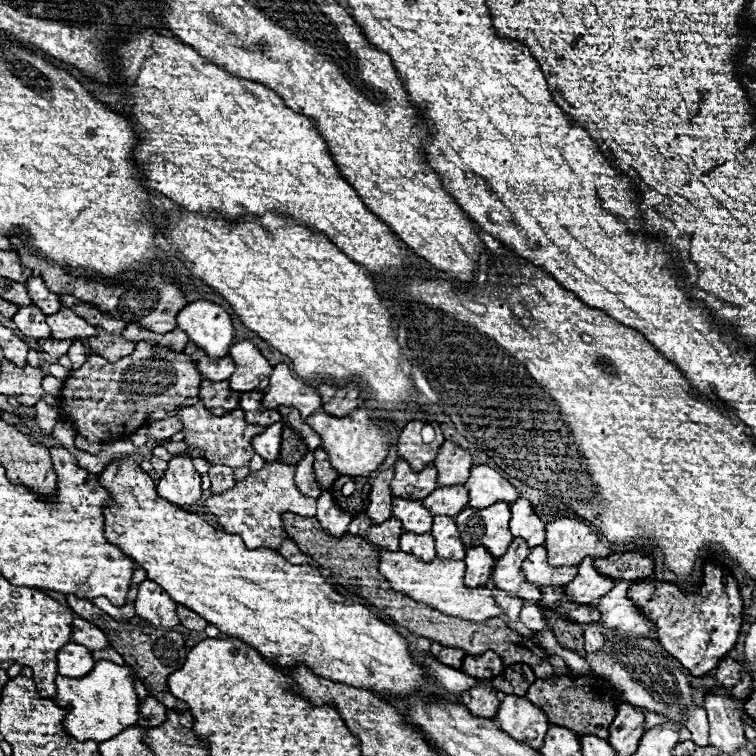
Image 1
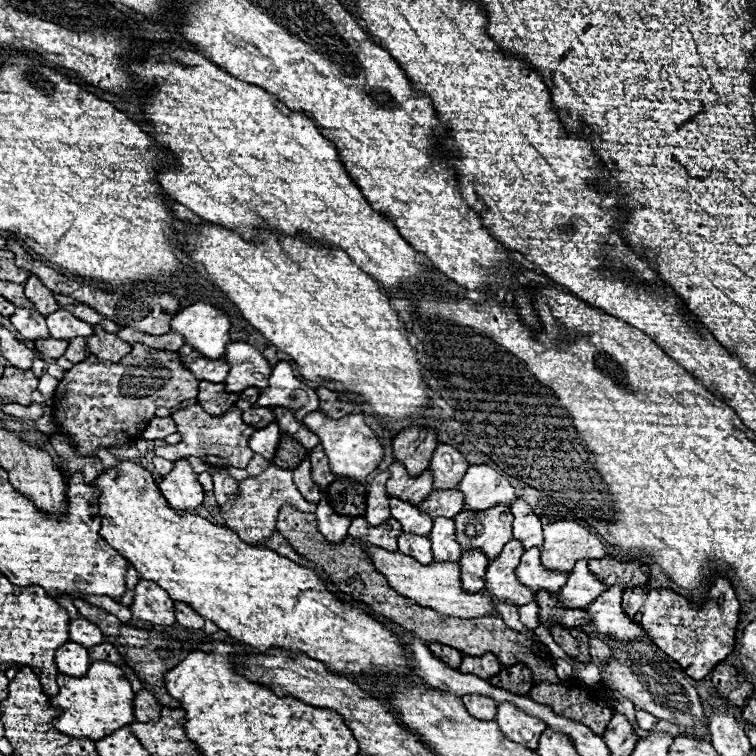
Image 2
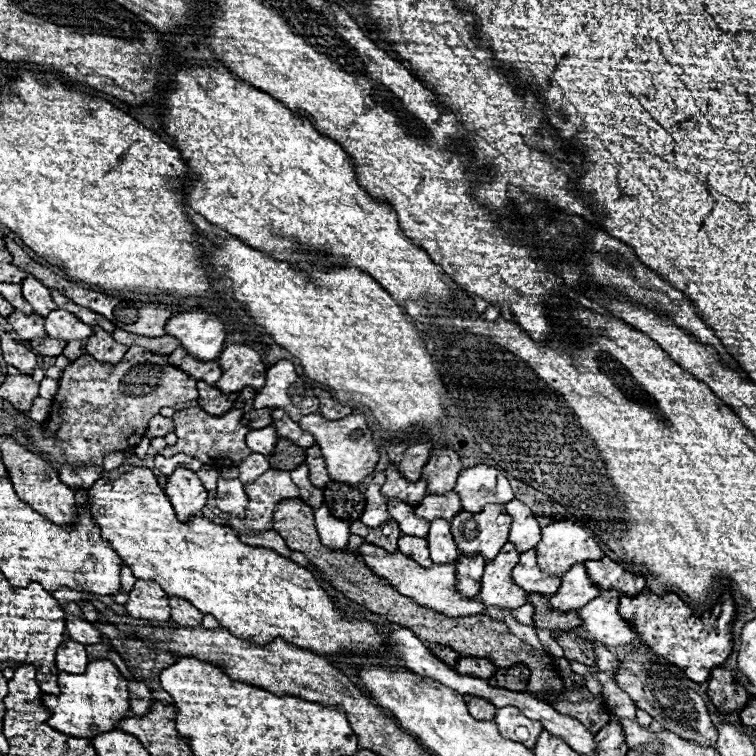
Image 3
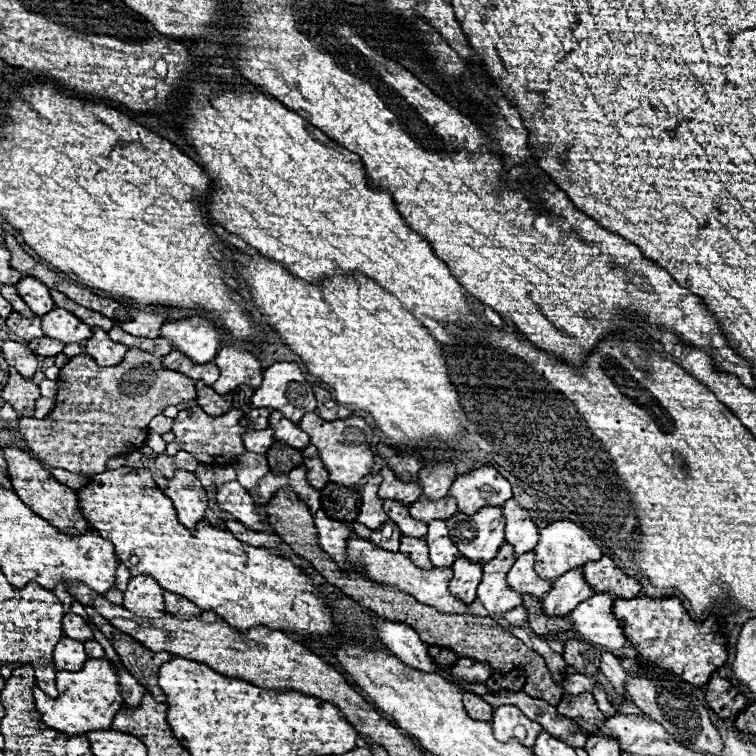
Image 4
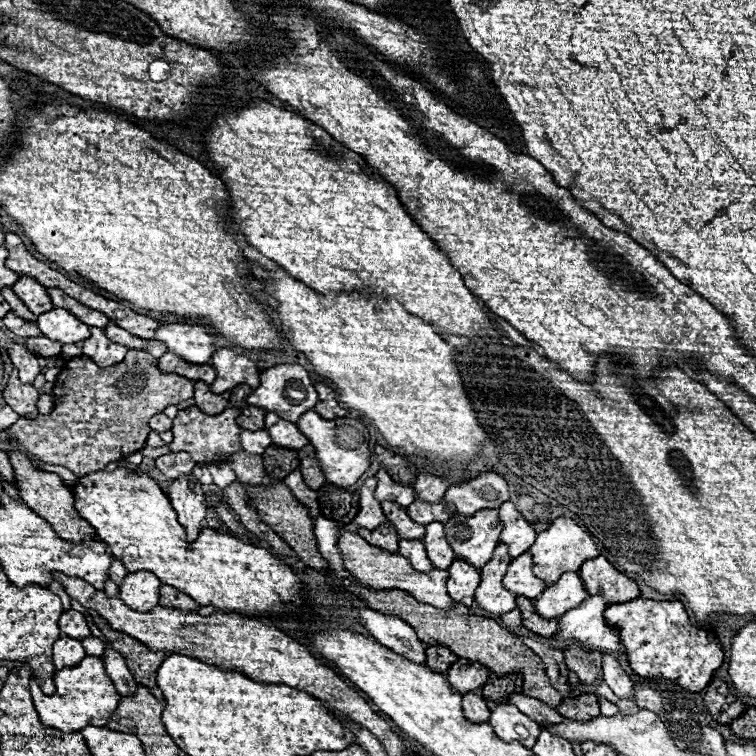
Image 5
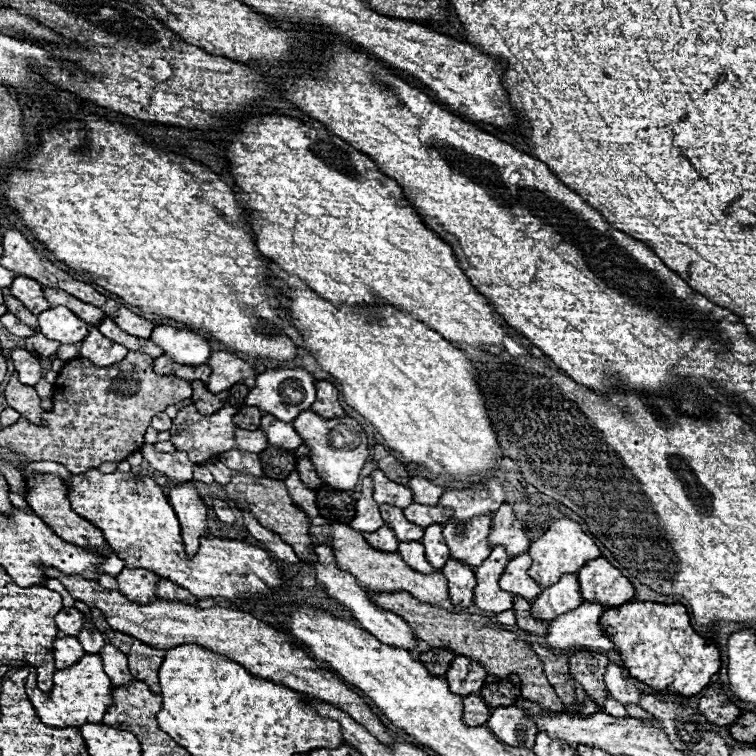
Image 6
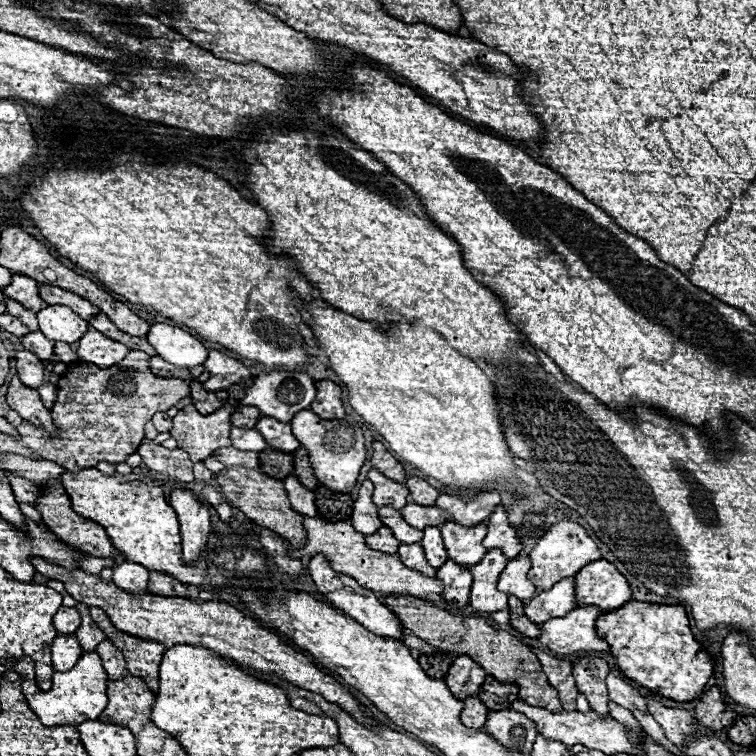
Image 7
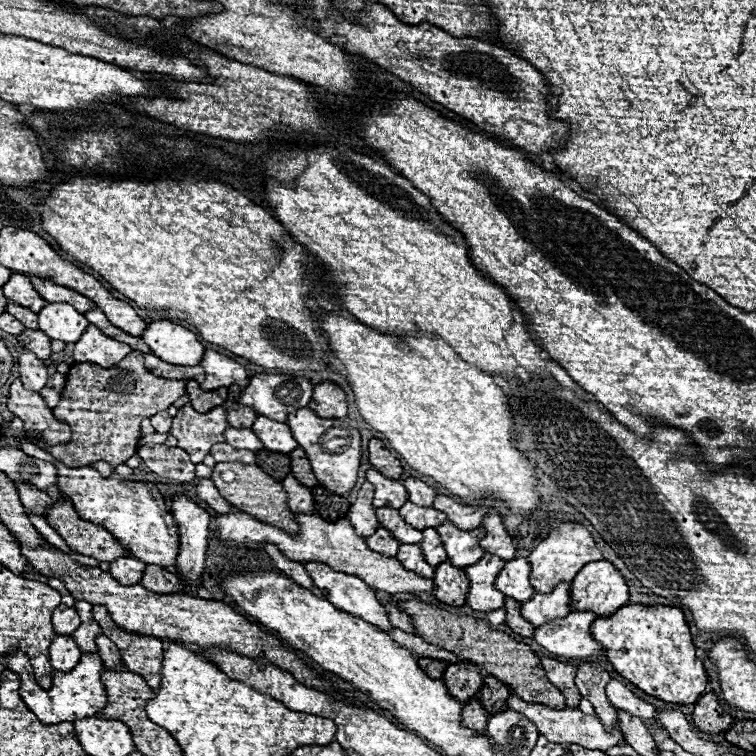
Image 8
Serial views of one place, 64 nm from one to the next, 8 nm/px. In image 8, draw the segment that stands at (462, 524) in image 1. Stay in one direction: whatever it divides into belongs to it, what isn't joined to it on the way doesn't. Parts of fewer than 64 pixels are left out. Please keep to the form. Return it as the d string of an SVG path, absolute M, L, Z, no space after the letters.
M444 522L442 526L436 528L444 548L448 552L448 560L458 566L458 568L466 568L470 564L476 564L482 556L484 550L480 548L480 540L484 538L484 528L476 528L476 530L460 530L450 522Z

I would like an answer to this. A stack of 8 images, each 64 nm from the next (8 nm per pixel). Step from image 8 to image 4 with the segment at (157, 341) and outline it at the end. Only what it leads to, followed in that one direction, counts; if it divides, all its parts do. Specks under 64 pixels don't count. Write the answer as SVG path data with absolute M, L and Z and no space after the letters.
M192 316L166 322L160 330L162 338L168 338L176 350L184 352L196 364L212 362L220 350L222 332L204 316Z

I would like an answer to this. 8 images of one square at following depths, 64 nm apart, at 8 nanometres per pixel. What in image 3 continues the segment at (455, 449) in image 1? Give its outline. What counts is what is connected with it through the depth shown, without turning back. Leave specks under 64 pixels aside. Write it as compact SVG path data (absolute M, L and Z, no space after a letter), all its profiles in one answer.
M450 448L432 450L432 456L422 472L422 478L428 480L428 494L444 494L456 486L456 480L462 472L460 456Z

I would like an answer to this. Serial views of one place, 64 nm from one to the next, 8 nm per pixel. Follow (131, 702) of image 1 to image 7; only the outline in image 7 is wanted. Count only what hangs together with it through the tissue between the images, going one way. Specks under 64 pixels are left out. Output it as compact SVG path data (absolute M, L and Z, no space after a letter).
M96 652L82 654L78 664L68 672L54 672L54 682L52 682L50 692L42 692L36 686L32 662L22 664L22 660L18 660L16 670L24 676L22 694L26 696L30 708L36 712L36 716L40 718L40 722L44 726L76 726L76 724L82 724L86 720L96 720L108 704L108 696L106 696L108 676L106 676L102 662L100 662L100 656Z

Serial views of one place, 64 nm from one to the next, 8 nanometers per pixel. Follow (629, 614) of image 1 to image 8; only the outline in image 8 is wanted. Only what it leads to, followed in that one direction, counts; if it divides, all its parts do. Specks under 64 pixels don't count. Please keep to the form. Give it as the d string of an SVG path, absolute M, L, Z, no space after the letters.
M588 610L570 612L560 620L538 626L534 640L556 656L584 660L592 656L592 652L602 650L602 646L590 634L590 626L596 618L598 616Z

